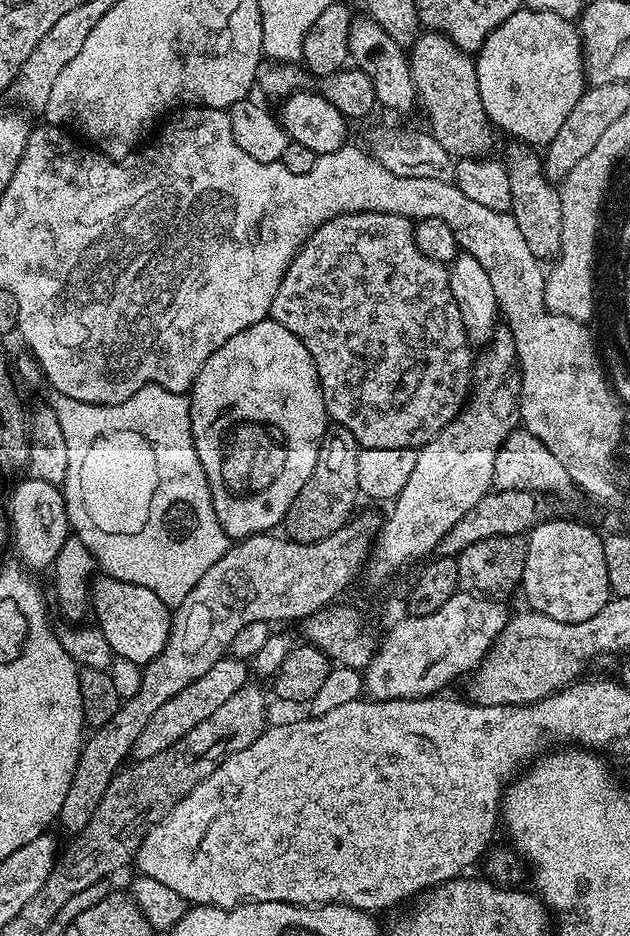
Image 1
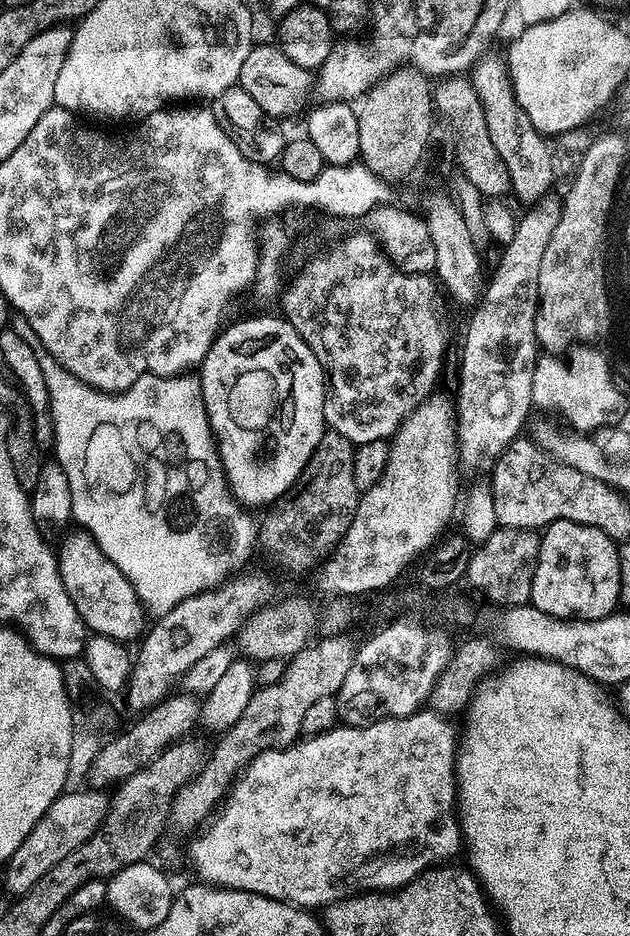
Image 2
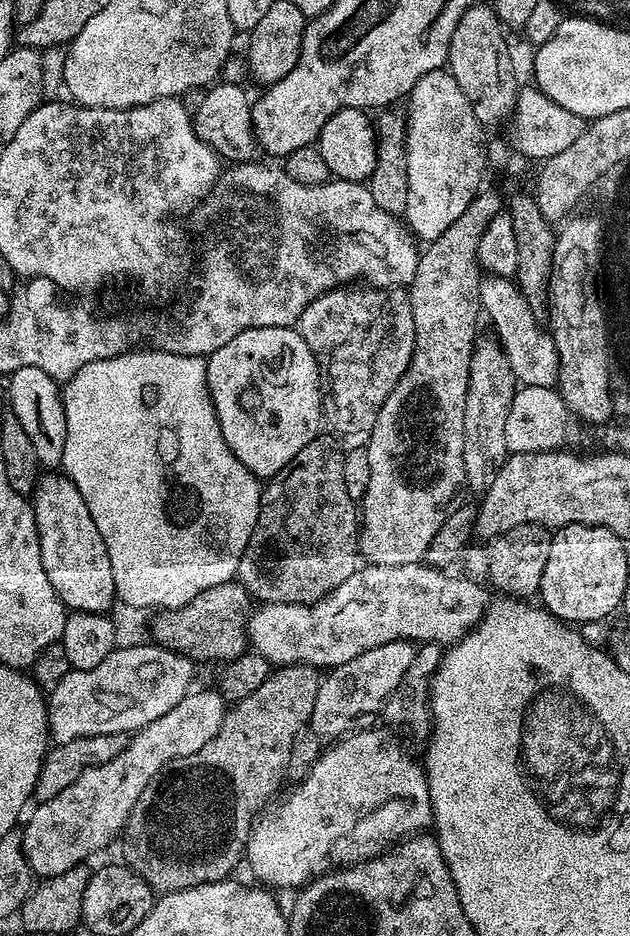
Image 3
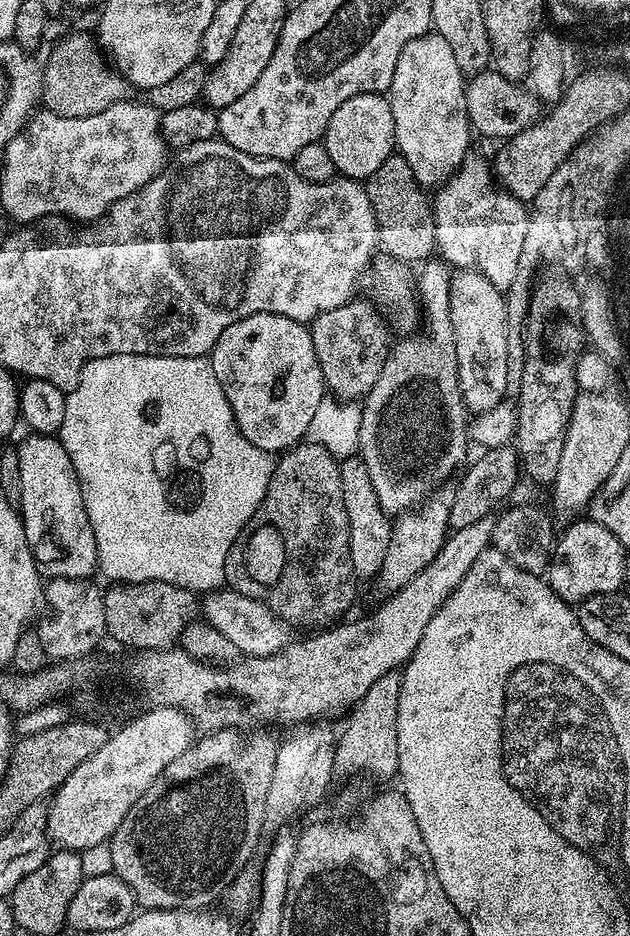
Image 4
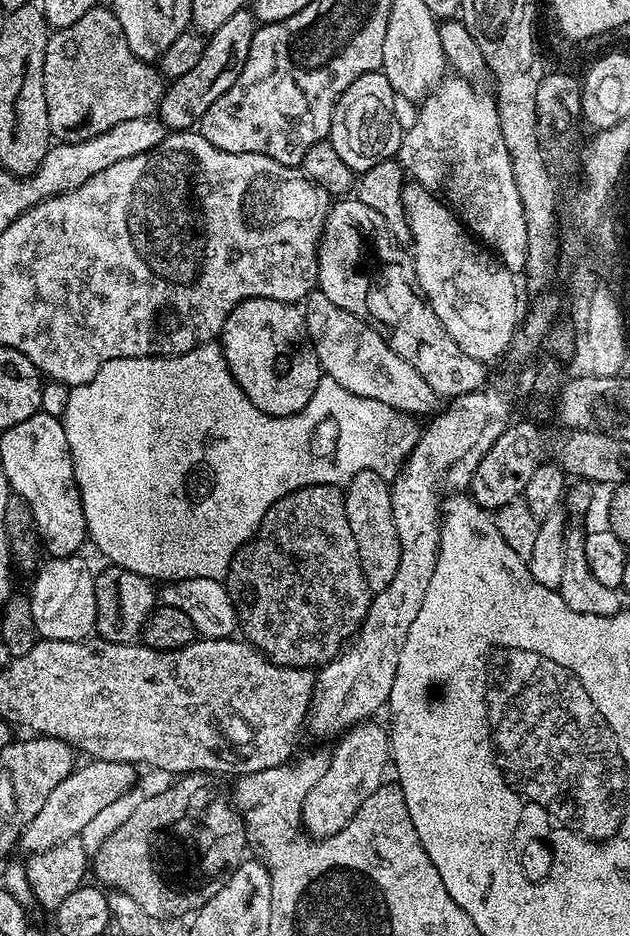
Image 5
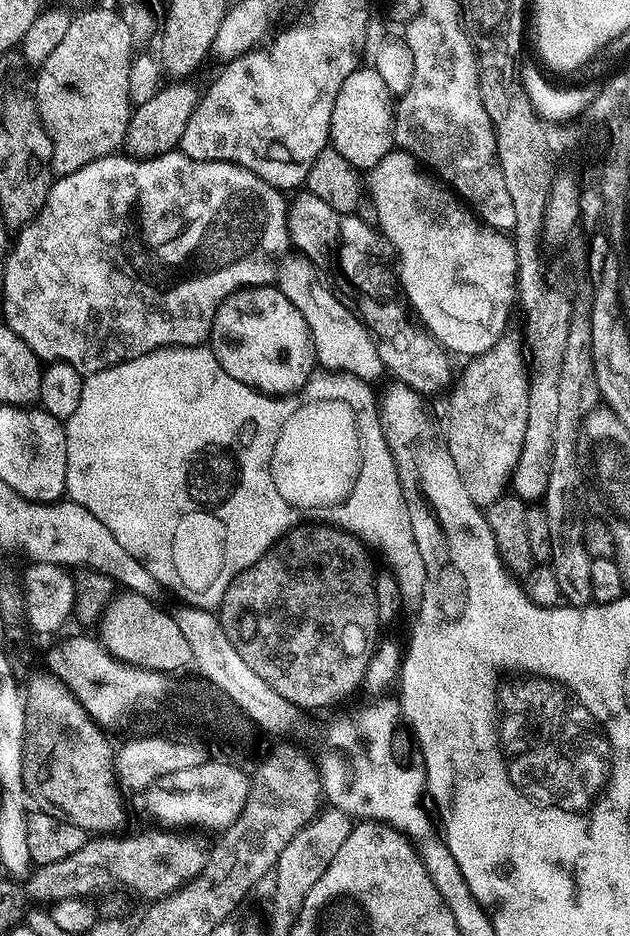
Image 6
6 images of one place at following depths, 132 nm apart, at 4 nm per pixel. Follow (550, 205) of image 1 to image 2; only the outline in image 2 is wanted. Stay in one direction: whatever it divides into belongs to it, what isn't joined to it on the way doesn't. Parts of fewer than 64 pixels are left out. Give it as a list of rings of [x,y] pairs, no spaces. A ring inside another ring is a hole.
[[[482,55],[472,65],[470,79],[472,89],[482,106],[482,114],[486,118],[486,130],[490,130],[490,139],[494,141],[502,162],[506,162],[506,170],[510,174],[511,195],[516,195],[520,200],[528,200],[527,202],[540,200],[551,189],[548,187],[556,176],[555,170],[552,169],[552,152],[548,149],[549,141],[544,133],[536,129],[526,110],[518,106],[508,73],[507,59],[503,55]]]

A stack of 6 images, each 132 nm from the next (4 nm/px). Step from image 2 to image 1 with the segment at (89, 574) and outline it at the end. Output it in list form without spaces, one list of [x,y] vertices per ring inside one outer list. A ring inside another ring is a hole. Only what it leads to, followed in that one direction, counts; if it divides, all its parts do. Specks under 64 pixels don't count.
[[[100,574],[93,579],[90,589],[90,612],[96,620],[95,627],[106,634],[106,642],[110,642],[113,657],[120,657],[143,666],[149,664],[162,650],[168,641],[172,612],[169,605],[154,594],[154,590],[146,590],[146,586],[134,586],[134,582],[122,582],[107,574]]]

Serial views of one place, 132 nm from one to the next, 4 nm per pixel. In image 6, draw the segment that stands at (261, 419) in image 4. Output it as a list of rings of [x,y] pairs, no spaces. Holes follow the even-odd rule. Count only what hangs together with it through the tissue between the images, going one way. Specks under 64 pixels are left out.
[[[276,286],[231,292],[214,314],[210,347],[230,378],[238,378],[238,382],[265,396],[295,394],[314,375],[311,332],[306,320]]]

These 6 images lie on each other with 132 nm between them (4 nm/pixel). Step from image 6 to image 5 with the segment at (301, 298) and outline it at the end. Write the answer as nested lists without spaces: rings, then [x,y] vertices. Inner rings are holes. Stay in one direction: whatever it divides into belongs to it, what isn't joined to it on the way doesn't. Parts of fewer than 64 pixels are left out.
[[[319,299],[319,304],[312,305],[308,312],[305,311],[305,331],[312,348],[315,350],[316,358],[321,366],[321,371],[331,380],[338,382],[343,389],[358,394],[359,397],[373,398],[390,406],[393,411],[412,412],[414,414],[432,414],[439,408],[440,398],[430,390],[422,376],[410,366],[405,359],[400,359],[388,346],[382,342],[382,338],[374,330],[370,330],[365,323],[362,323],[356,315],[334,306],[326,299]]]

